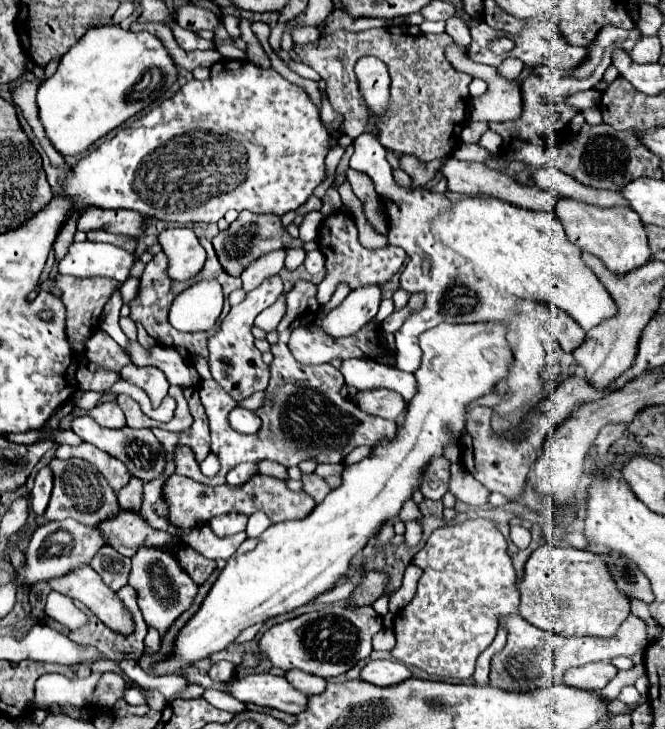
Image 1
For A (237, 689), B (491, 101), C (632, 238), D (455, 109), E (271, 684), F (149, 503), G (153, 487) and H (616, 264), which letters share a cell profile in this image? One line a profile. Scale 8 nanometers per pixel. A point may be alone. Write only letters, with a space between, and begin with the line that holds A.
A E
B
C H
D
F G

